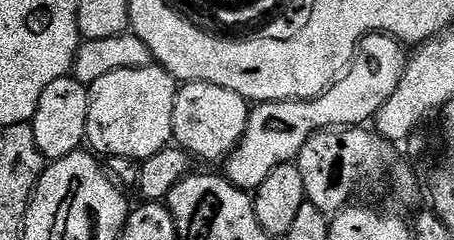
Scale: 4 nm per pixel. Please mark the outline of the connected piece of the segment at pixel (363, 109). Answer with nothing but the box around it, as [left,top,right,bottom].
[225,33,409,192]

